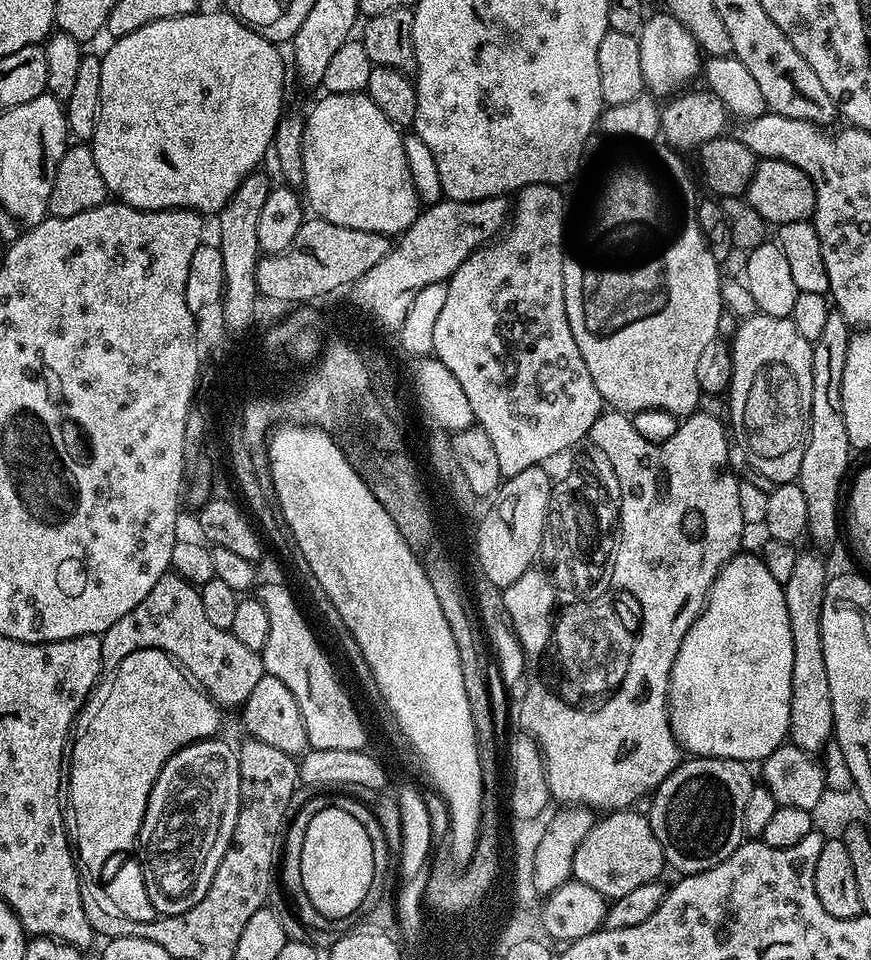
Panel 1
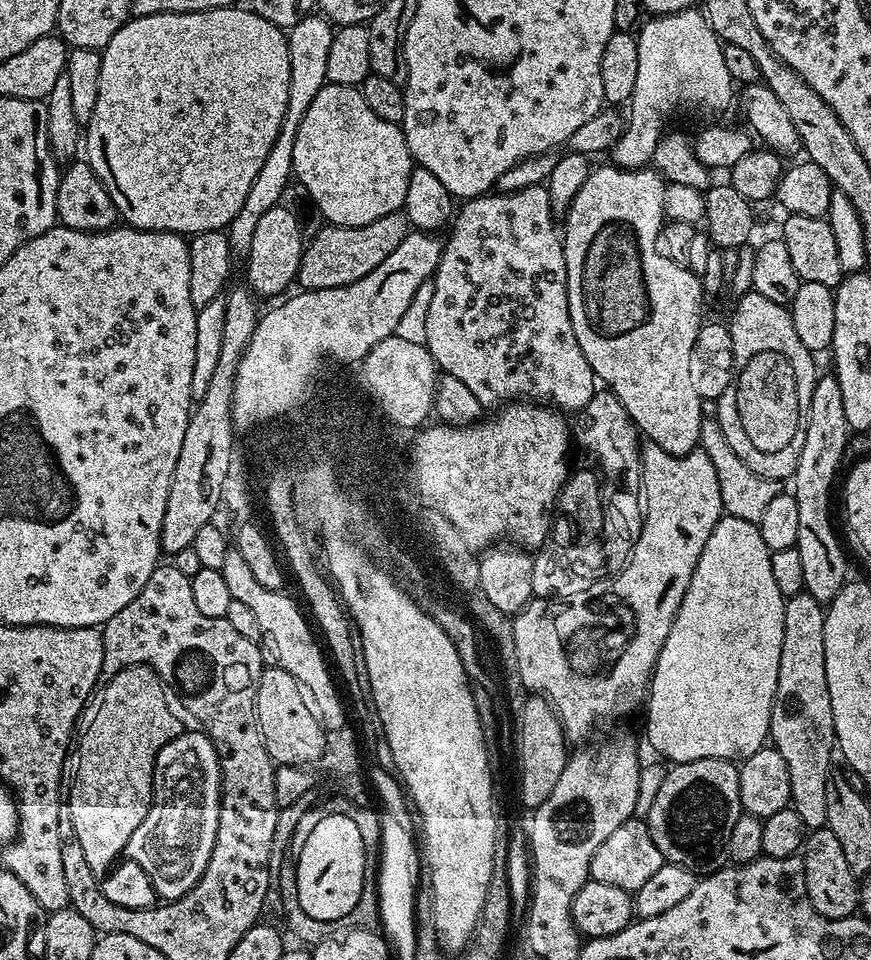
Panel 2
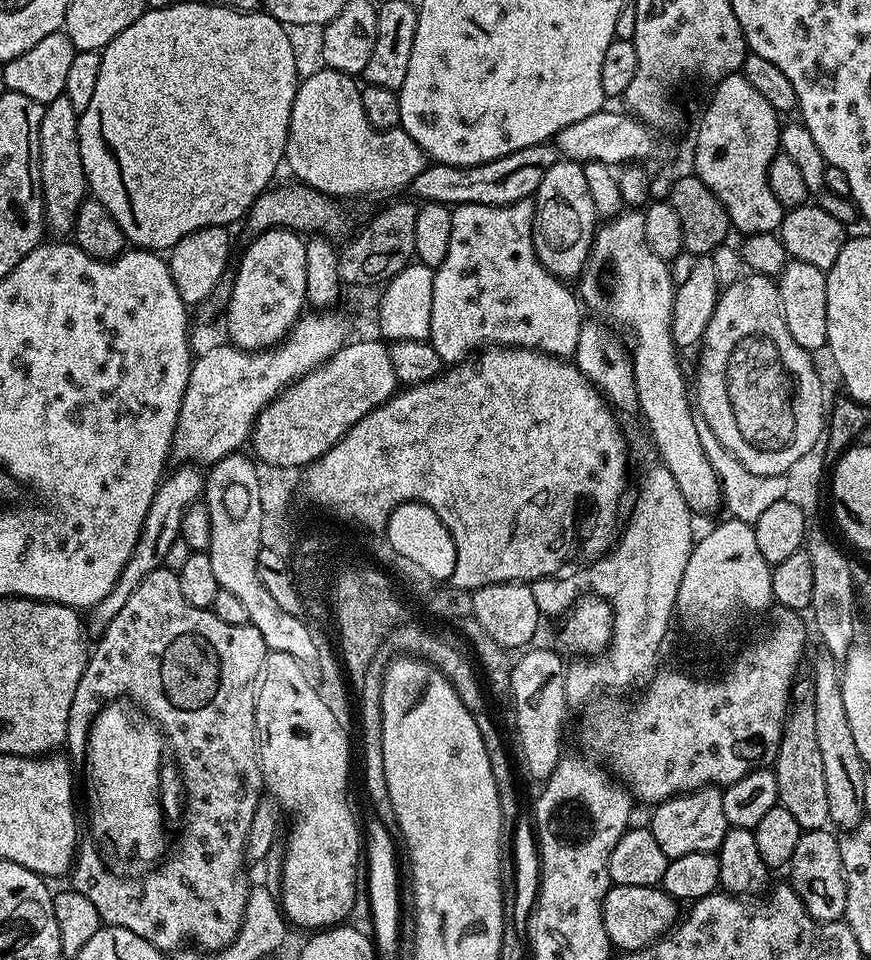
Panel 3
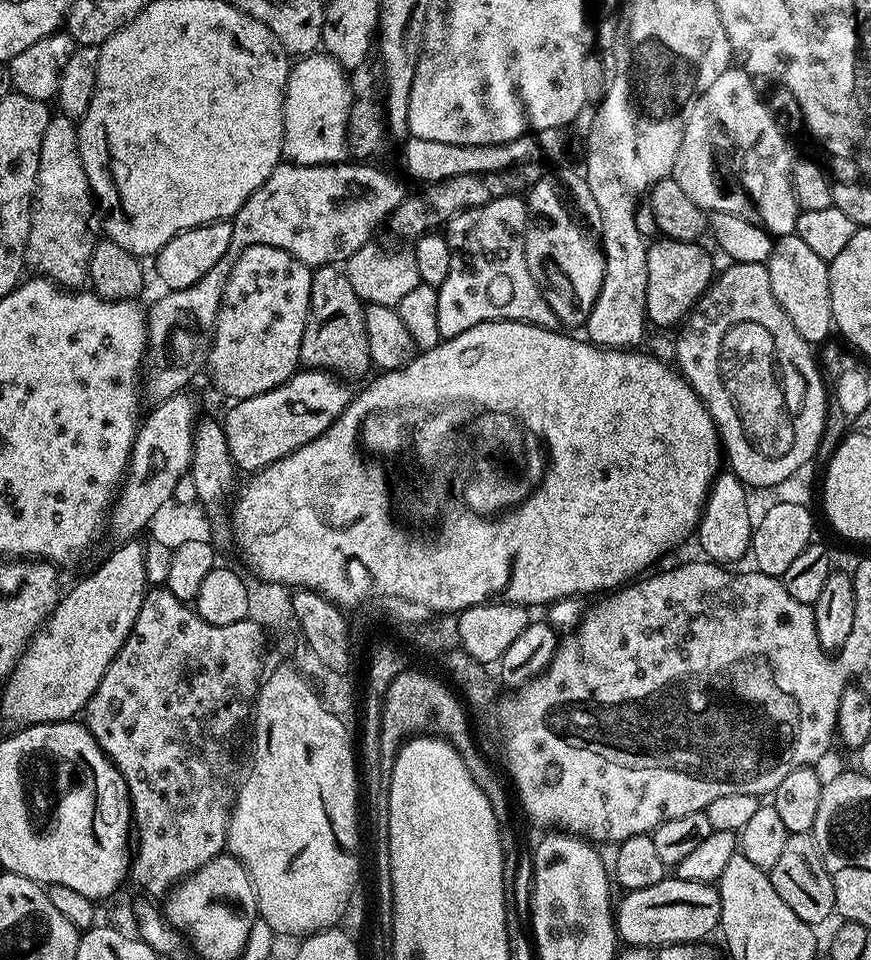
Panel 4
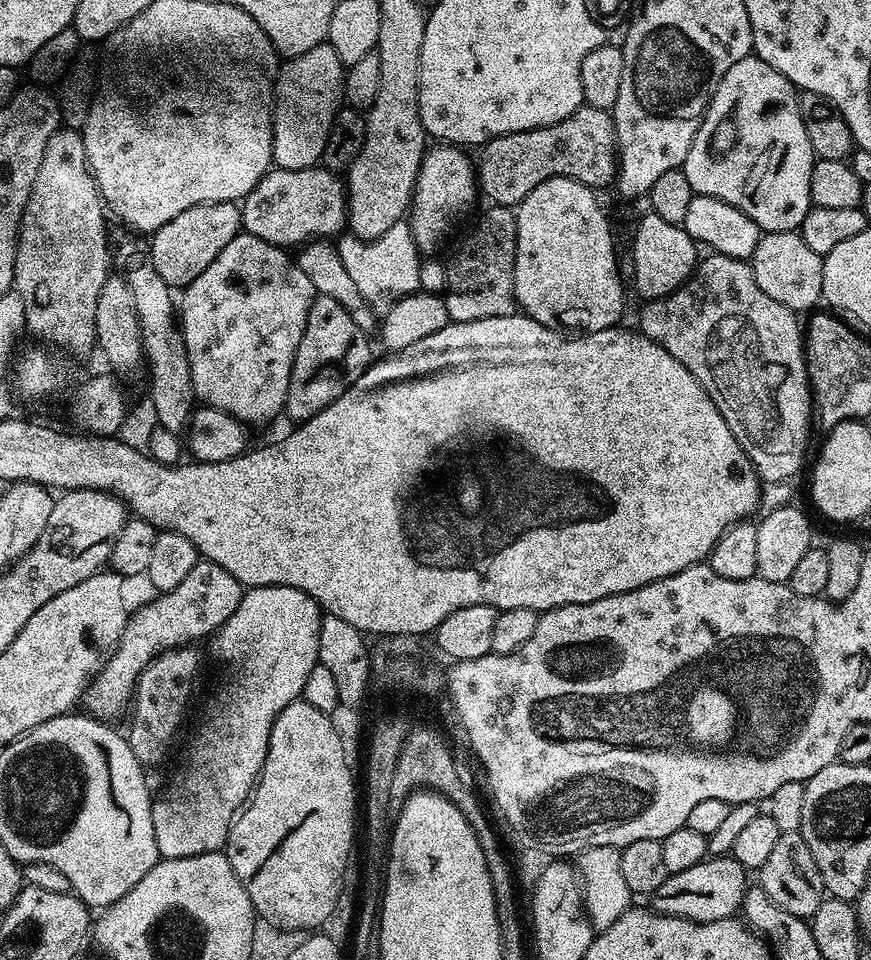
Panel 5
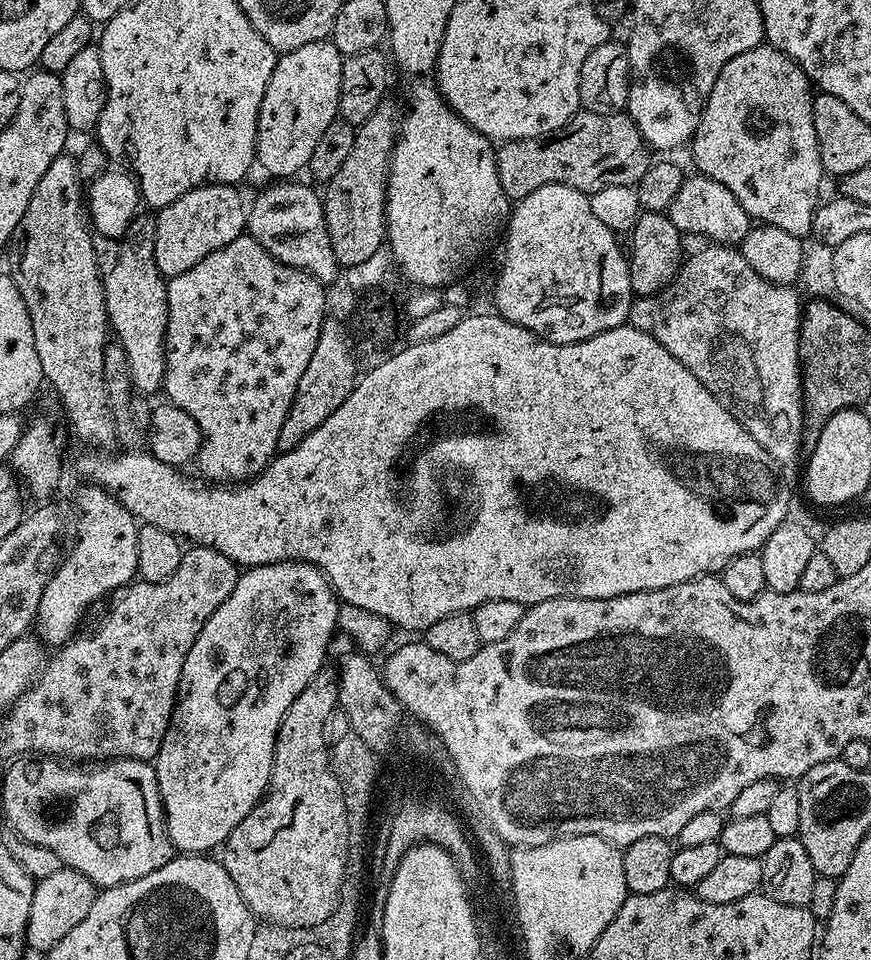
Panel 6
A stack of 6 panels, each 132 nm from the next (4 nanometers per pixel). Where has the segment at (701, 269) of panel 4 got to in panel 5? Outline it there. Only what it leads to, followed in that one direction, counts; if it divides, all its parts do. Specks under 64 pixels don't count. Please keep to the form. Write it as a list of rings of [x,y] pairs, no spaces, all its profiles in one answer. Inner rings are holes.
[[[651,210],[645,212],[632,236],[632,280],[645,301],[661,300],[678,290],[696,271],[695,240],[683,226],[658,218]]]

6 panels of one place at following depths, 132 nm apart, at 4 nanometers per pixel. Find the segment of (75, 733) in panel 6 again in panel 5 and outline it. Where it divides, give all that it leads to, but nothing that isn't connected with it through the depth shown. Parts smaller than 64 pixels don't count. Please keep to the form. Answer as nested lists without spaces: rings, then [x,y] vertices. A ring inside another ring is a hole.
[[[197,559],[194,570],[186,574],[179,586],[157,595],[157,600],[142,605],[137,612],[135,609],[129,615],[128,625],[124,627],[116,647],[101,663],[92,683],[84,689],[82,704],[88,707],[85,708],[87,715],[105,722],[116,722],[123,712],[125,715],[136,691],[136,679],[146,665],[161,652],[200,642],[196,640],[203,636],[211,637],[226,622],[226,618],[238,610],[245,591],[244,585],[230,574],[230,570],[222,570],[222,566],[206,559]]]

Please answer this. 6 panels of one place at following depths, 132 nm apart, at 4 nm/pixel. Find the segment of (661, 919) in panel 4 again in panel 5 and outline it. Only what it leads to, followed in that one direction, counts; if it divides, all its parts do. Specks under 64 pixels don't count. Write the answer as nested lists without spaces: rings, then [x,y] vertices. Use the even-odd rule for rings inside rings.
[[[731,854],[709,855],[698,866],[668,875],[666,882],[650,897],[650,907],[663,916],[677,916],[694,922],[718,922],[733,919],[741,911],[750,881],[749,873]]]

